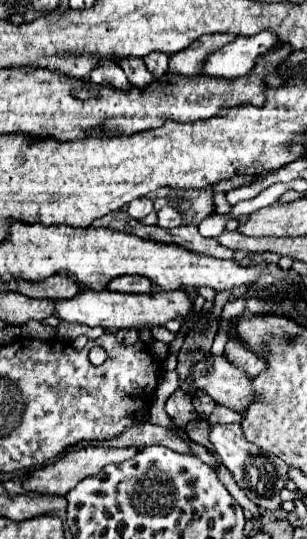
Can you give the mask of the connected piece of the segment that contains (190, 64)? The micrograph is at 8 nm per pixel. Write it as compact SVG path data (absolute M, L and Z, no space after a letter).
M217 33L217 35L203 35L201 39L197 39L195 43L191 43L185 51L179 51L175 55L171 55L169 59L169 71L171 73L181 73L181 75L199 75L203 61L209 53L217 51L219 47L223 47L225 43L233 41L235 35L229 33Z

